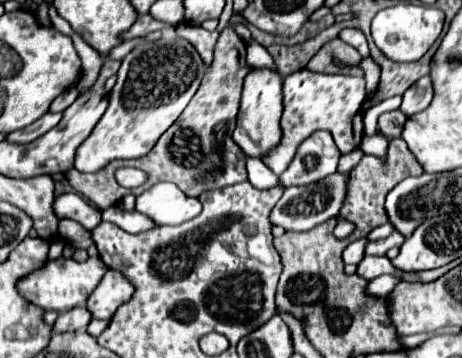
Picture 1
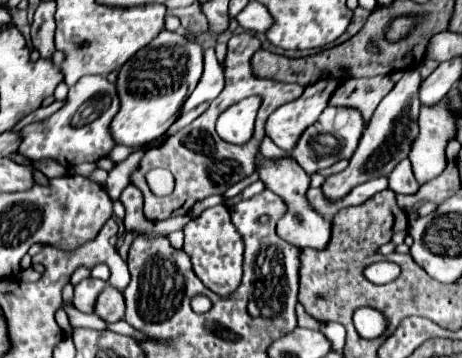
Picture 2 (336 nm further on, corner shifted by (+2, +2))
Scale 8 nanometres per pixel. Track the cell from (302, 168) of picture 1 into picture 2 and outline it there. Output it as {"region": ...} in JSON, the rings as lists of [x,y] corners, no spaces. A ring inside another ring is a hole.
{"region":[[[326,107],[324,113],[320,115],[320,119],[302,133],[298,145],[294,147],[294,151],[290,155],[298,161],[298,165],[308,175],[312,175],[312,173],[316,173],[320,169],[326,169],[330,165],[334,165],[340,159],[350,159],[354,149],[356,149],[356,145],[358,145],[358,141],[360,141],[362,129],[364,129],[362,115],[356,109]]]}

